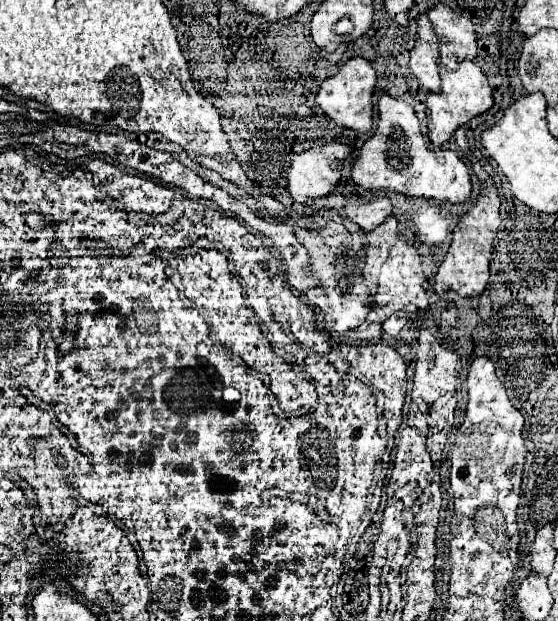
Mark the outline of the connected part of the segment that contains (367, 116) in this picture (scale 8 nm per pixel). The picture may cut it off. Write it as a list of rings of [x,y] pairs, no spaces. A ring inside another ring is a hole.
[[[354,57],[350,61],[346,61],[338,75],[326,79],[316,95],[316,103],[320,105],[320,109],[336,121],[336,125],[346,127],[346,129],[354,129],[358,133],[368,133],[372,129],[372,95],[374,95],[374,87],[376,87],[376,71],[370,65],[370,61],[362,59],[362,57]]]

